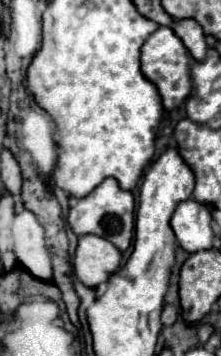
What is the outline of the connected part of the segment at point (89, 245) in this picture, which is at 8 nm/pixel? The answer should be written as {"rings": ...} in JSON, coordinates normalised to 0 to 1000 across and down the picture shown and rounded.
{"rings":[[[430,657],[357,663],[357,691],[339,702],[339,770],[348,781],[403,803],[439,809],[484,792],[502,770],[520,770],[548,747],[548,708],[484,674]]]}

